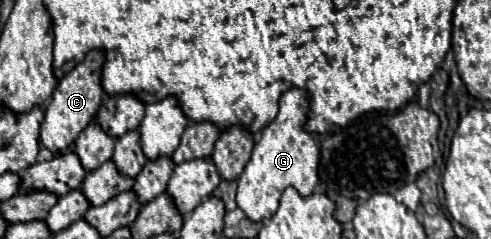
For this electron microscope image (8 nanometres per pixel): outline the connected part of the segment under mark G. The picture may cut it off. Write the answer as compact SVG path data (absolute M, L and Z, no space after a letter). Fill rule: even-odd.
M303 89L285 91L279 99L277 117L257 137L253 155L237 181L239 183L237 207L253 223L269 219L277 211L279 197L285 187L295 187L299 195L309 197L319 181L319 177L317 177L319 147L317 147L315 139L309 133L305 133L305 129L303 129L303 123L307 119L307 109L309 109L309 99Z

